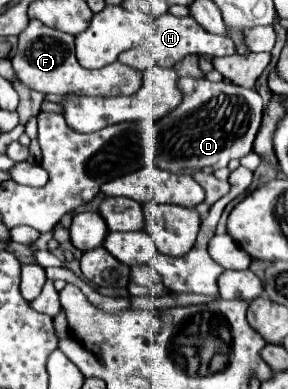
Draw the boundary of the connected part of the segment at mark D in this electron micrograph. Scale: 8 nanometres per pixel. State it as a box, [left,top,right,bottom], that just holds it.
[158,78,264,172]

